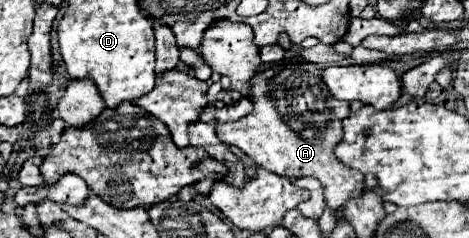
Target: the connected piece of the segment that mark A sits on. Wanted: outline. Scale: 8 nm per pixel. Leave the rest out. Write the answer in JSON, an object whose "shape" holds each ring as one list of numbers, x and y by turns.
{"shape":[[277,64,269,70,259,72,253,82,251,82,251,102,253,102,253,112,237,122,227,122,227,124,217,124,217,136,221,142,229,146,241,148,259,168,265,168,273,174,287,176,291,180,297,180,301,176,313,176,317,178,323,188,325,188,325,198,329,208,333,210,337,220,343,220,343,206,351,198,359,198,365,192,365,178,353,170,347,168,337,156,335,156,335,146,341,142,341,122,349,116,349,102,337,102,335,98,329,98,329,90,325,90,325,82,321,82,321,70,303,70,293,64]]}

